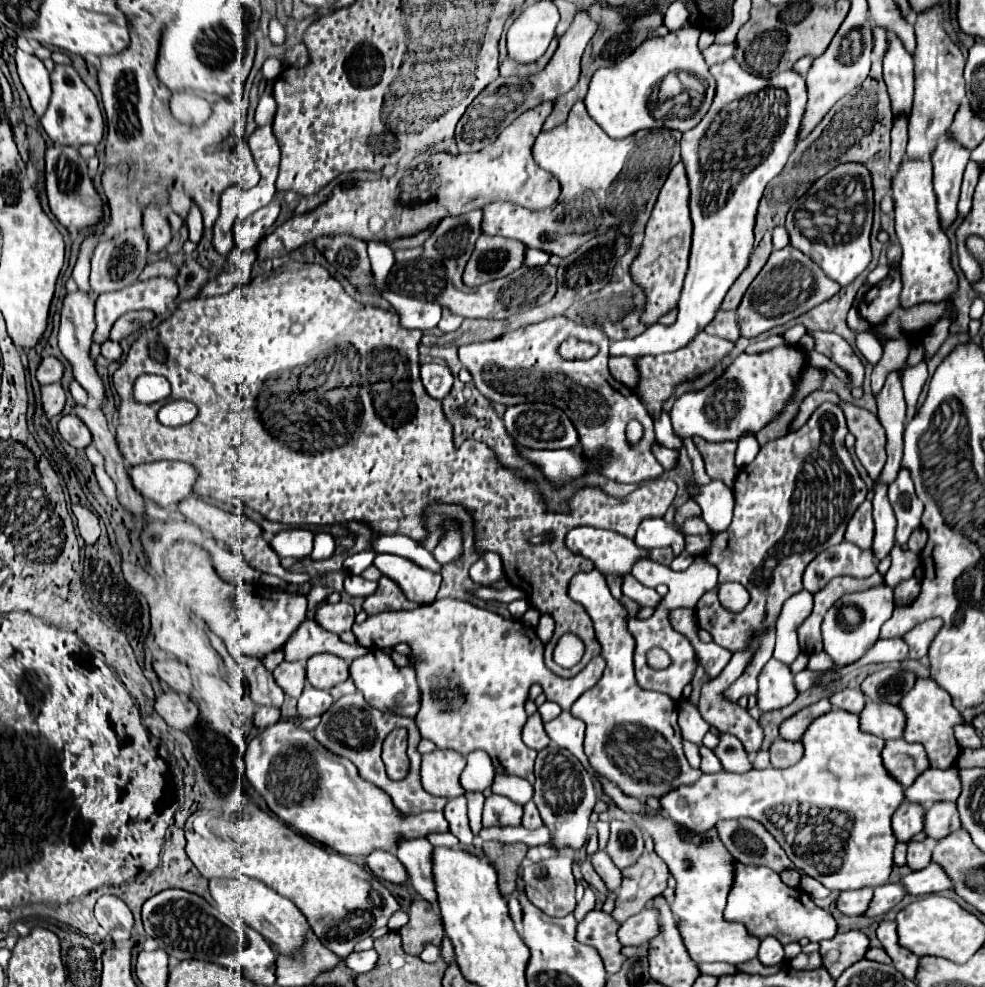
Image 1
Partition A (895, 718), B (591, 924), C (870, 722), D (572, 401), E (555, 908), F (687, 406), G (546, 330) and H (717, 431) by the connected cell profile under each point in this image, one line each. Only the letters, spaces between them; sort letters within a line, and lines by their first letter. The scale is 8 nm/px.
A C
B
D G
E
F H

